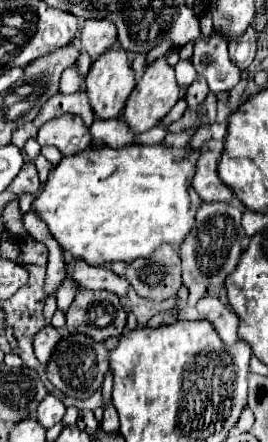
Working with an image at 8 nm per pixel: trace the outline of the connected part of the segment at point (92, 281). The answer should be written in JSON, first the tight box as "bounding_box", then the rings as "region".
{"bounding_box":[72,261,130,297],"region":[[[78,261],[72,269],[72,277],[78,281],[80,289],[106,289],[116,293],[118,297],[124,297],[130,283],[116,275],[112,269],[108,267],[92,267],[86,265],[84,261]]]}

